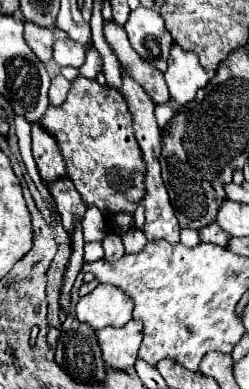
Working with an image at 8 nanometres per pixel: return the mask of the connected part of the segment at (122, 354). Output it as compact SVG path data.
M132 319L124 327L104 327L96 331L98 343L102 349L104 363L112 369L126 371L134 367L138 357L138 347L142 343L142 325L140 321Z

